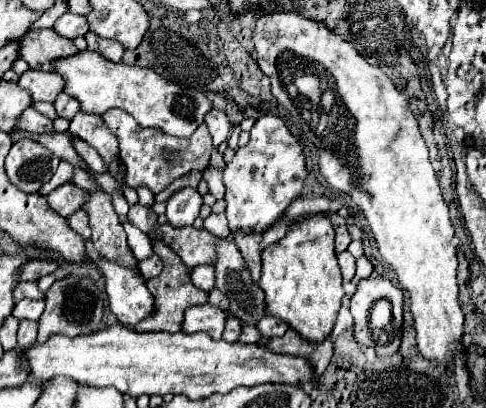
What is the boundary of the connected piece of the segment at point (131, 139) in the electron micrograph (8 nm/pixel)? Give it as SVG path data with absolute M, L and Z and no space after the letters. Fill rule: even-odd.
M111 109L102 115L105 125L119 141L119 161L125 167L125 183L131 189L147 187L153 193L159 193L165 189L171 181L177 177L183 177L191 171L203 171L209 165L211 157L211 135L205 123L197 127L197 131L191 137L179 139L171 135L163 135L157 129L143 129L135 123L135 119L122 109Z

